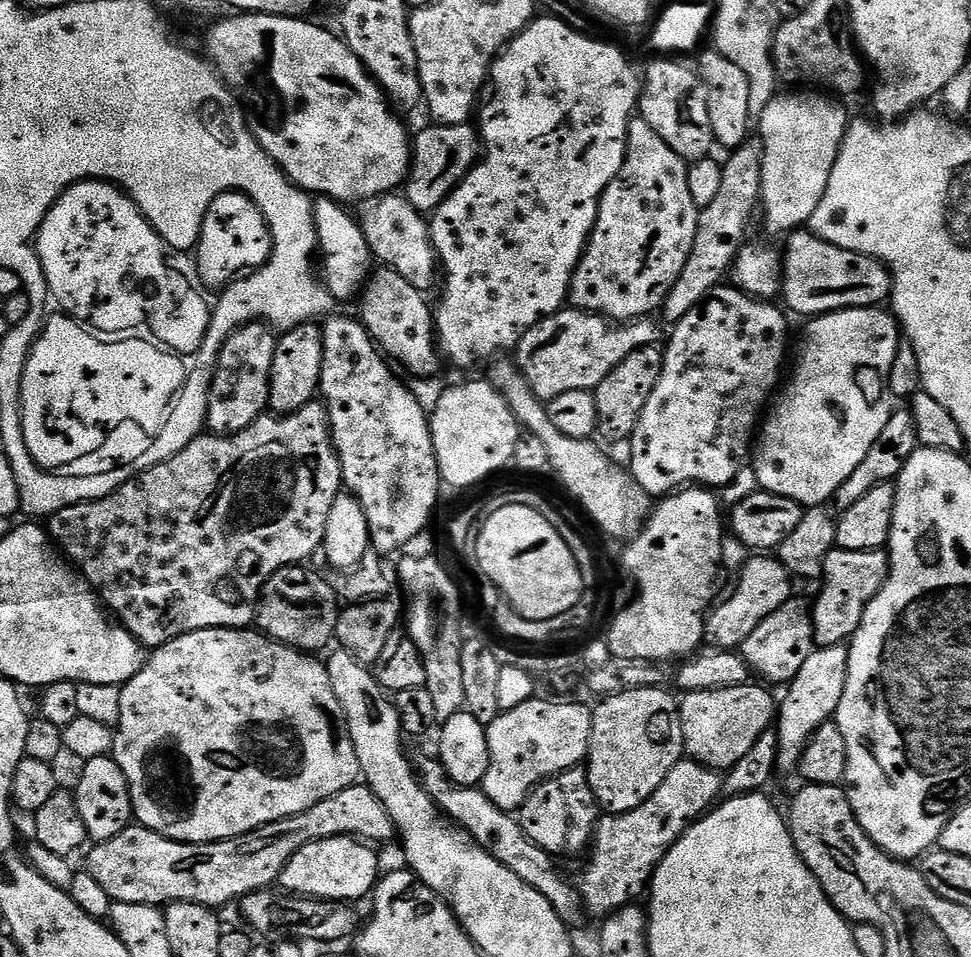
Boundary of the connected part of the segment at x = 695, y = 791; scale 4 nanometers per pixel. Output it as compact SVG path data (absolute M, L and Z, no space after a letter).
M681 758L646 802L625 812L601 815L587 853L588 865L578 879L586 908L588 904L590 911L608 914L635 901L636 895L649 887L656 867L680 835L709 811L721 796L722 776L717 769L701 760Z

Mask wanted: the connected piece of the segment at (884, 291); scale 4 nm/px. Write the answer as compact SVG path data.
M796 230L787 237L788 245L782 248L782 297L784 296L783 303L787 305L789 309L793 308L796 312L801 312L804 318L811 318L813 316L821 316L827 312L837 312L843 308L874 308L883 305L885 301L891 297L892 294L892 273L889 272L886 265L881 260L874 259L873 256L868 256L863 250L857 250L855 248L839 248L834 246L830 242L826 242L822 238L818 238L810 230Z

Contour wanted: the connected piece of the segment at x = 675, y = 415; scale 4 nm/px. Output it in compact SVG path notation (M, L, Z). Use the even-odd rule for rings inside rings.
M721 286L710 290L708 297L697 308L690 310L690 314L686 314L686 318L671 325L672 337L668 340L668 348L663 349L662 378L658 378L658 386L654 386L654 394L650 394L646 406L642 406L638 426L634 426L634 434L630 438L630 445L632 444L630 471L638 487L653 498L663 498L685 486L709 486L711 489L720 490L731 483L740 469L749 463L762 413L765 411L770 397L777 391L778 385L781 383L780 371L784 368L784 355L788 352L788 320L784 317L785 309L779 303L777 303L778 305L772 304L776 302L769 302L767 299L752 296L749 292L743 292L738 286L728 287Z

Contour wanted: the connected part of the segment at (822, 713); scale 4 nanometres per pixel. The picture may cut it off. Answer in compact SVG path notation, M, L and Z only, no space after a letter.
M844 642L825 644L817 647L806 658L802 670L787 685L784 700L778 704L778 721L776 732L778 734L778 758L777 765L781 769L793 768L799 765L807 750L812 736L827 721L835 717L838 706L842 702L842 694L846 690L846 678L848 677L848 649Z

